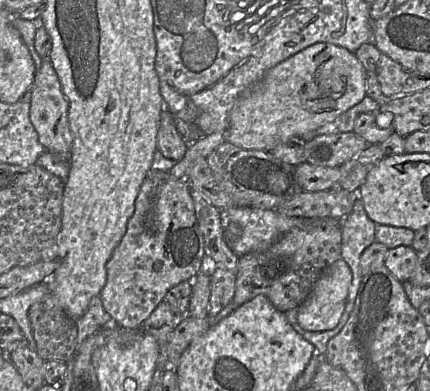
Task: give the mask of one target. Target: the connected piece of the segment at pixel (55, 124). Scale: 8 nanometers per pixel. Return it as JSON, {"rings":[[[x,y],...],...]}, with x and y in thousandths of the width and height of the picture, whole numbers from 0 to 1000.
{"rings":[[[112,146],[98,151],[98,169],[84,187],[74,220],[70,307],[88,343],[91,363],[107,386],[163,407],[167,340],[158,309],[160,261],[147,238],[140,205]]]}

